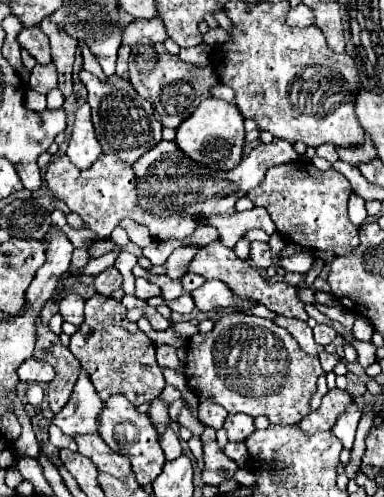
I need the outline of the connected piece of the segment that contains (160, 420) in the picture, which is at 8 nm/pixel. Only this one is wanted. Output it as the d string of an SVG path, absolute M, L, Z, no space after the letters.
M153 398L153 402L149 404L149 410L147 410L147 416L153 422L153 426L157 428L159 436L171 426L171 418L167 414L167 408L169 408L167 402L163 402L161 398Z

